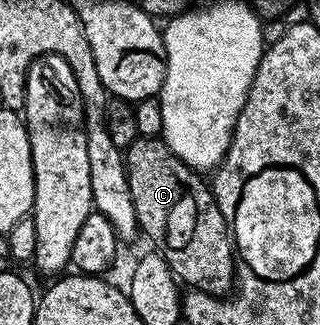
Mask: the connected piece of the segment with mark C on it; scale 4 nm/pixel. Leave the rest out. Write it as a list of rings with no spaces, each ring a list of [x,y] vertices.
[[[140,137],[125,150],[125,160],[129,191],[133,195],[133,205],[142,236],[147,236],[155,244],[152,246],[183,285],[185,283],[187,287],[203,295],[208,293],[208,298],[211,299],[226,298],[237,285],[237,254],[230,224],[219,204],[215,202],[212,186],[208,182],[206,185],[199,178],[202,176],[188,167],[162,139]]]

